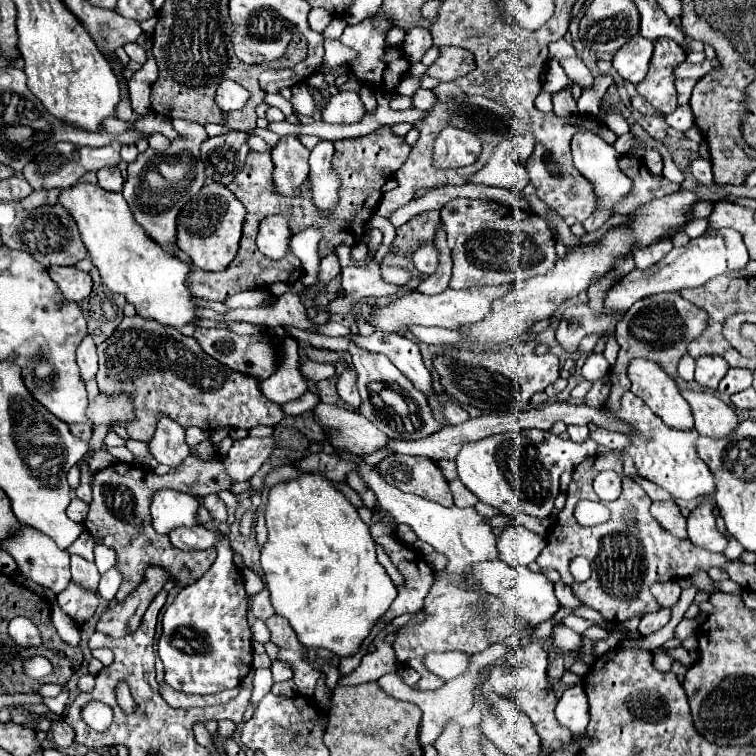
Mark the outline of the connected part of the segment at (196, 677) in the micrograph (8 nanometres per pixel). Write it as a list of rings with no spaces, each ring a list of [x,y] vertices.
[[[204,495],[202,501],[204,509],[212,517],[212,521],[208,521],[204,527],[218,535],[218,557],[210,569],[196,583],[184,587],[166,609],[158,655],[164,663],[164,679],[172,689],[210,695],[238,687],[248,675],[252,665],[252,633],[246,621],[248,603],[242,571],[232,561],[228,535],[222,535],[218,527],[226,523],[228,509],[218,495]]]

